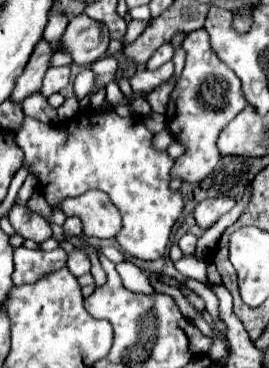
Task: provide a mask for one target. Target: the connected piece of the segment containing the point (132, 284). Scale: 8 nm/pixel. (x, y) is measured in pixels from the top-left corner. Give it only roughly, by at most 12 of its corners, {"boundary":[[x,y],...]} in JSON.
{"boundary":[[118,263],[126,289],[152,295],[152,283],[134,263]]}

